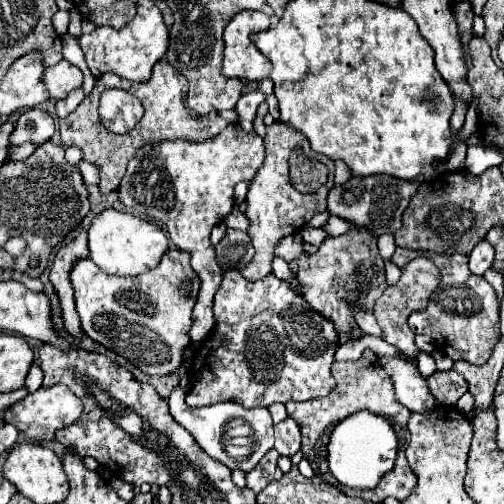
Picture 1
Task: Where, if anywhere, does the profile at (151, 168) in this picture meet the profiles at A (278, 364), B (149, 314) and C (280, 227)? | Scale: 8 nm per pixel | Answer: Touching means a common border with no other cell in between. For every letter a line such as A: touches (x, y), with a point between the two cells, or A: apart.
A: touches (212, 307)
B: touches (196, 295)
C: touches (262, 161)

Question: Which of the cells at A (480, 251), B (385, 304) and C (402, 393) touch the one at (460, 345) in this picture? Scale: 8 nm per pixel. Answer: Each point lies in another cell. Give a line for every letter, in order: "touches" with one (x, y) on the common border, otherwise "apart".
A: touches (471, 270)
B: touches (430, 295)
C: apart

